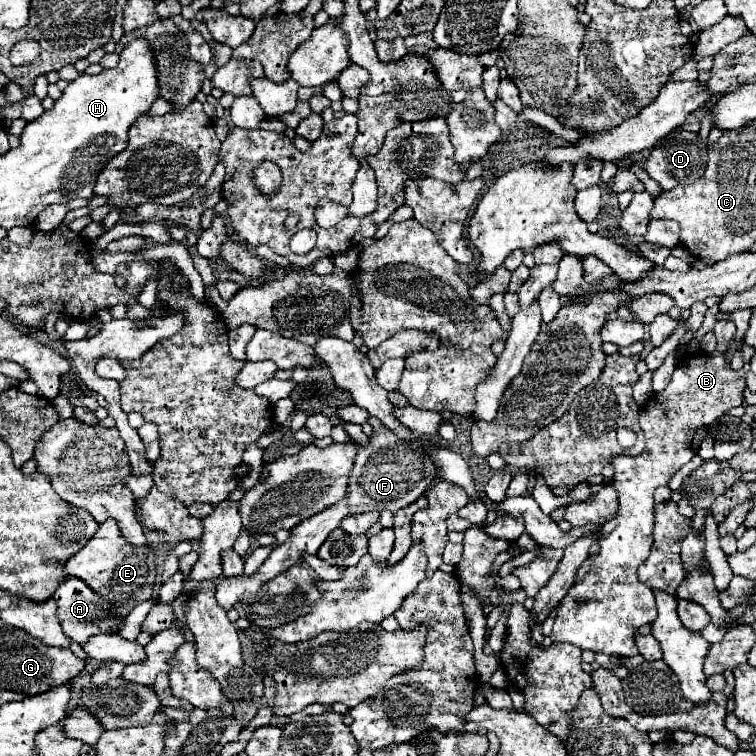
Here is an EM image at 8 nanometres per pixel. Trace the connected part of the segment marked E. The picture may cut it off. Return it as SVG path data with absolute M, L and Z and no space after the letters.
M107 519L103 525L99 525L97 533L87 541L87 545L69 557L65 569L69 577L83 579L91 589L97 589L97 593L107 595L113 605L117 607L129 607L133 609L141 601L149 599L153 595L155 575L157 575L157 549L151 545L127 545L127 539L119 533L119 527L113 519Z

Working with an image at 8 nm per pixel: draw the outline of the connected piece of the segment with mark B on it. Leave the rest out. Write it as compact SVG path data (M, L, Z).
M730 320L716 321L713 332L717 349L713 353L685 355L675 367L667 387L641 407L639 425L647 437L645 451L635 457L619 455L611 459L611 465L615 467L619 509L605 525L601 555L589 557L589 561L581 565L571 593L561 601L551 633L553 641L567 641L593 653L601 651L607 655L635 657L635 631L641 626L651 625L657 618L655 595L645 585L639 585L637 579L637 567L649 557L653 547L653 493L659 485L667 485L671 477L691 461L707 435L707 427L727 409L743 403L745 373L735 373L723 357L735 335L735 325Z

